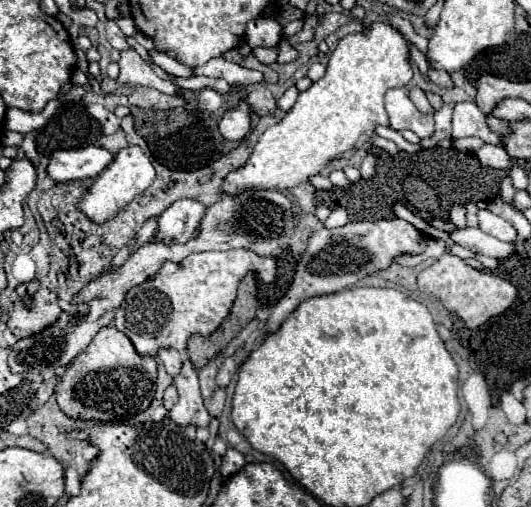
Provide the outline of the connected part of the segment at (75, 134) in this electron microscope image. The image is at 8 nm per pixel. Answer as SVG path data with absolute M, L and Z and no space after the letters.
M67 102L37 134L37 150L49 156L61 148L89 146L99 134L101 124L93 116L85 116L85 106L79 102Z

